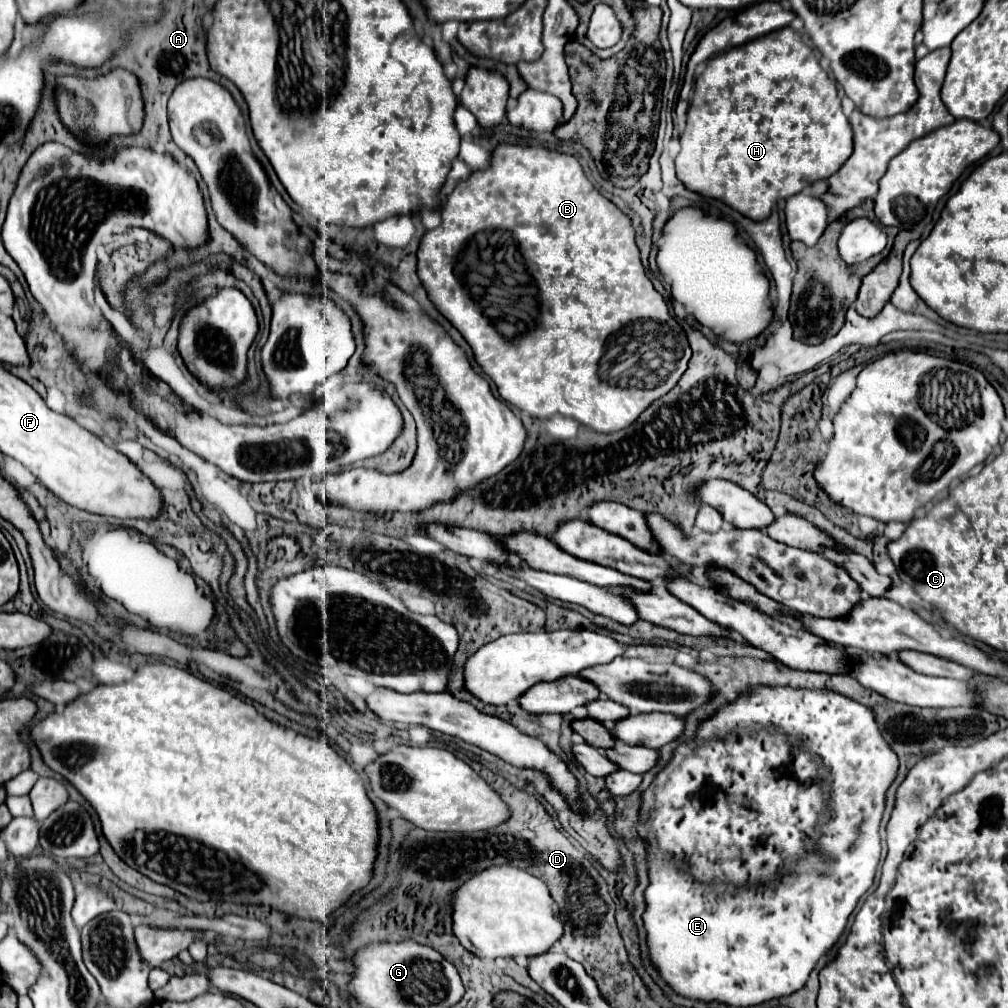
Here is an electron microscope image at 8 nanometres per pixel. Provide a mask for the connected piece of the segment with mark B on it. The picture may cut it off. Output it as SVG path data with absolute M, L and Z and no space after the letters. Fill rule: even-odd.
M499 143L491 153L491 165L483 171L471 173L465 181L459 181L455 189L447 195L445 203L439 207L439 215L441 225L433 231L427 231L421 239L417 251L417 273L439 313L447 317L453 327L463 335L463 339L471 345L475 361L481 365L483 373L497 385L503 401L539 419L565 415L577 419L581 425L587 425L597 433L613 433L631 425L651 405L653 399L663 397L669 389L673 389L677 377L685 373L691 357L687 335L683 327L669 315L665 299L661 297L661 293L655 291L653 283L645 275L629 217L591 185L591 181L585 177L581 163L573 155L541 145ZM649 321L657 323L659 329L647 329Z

